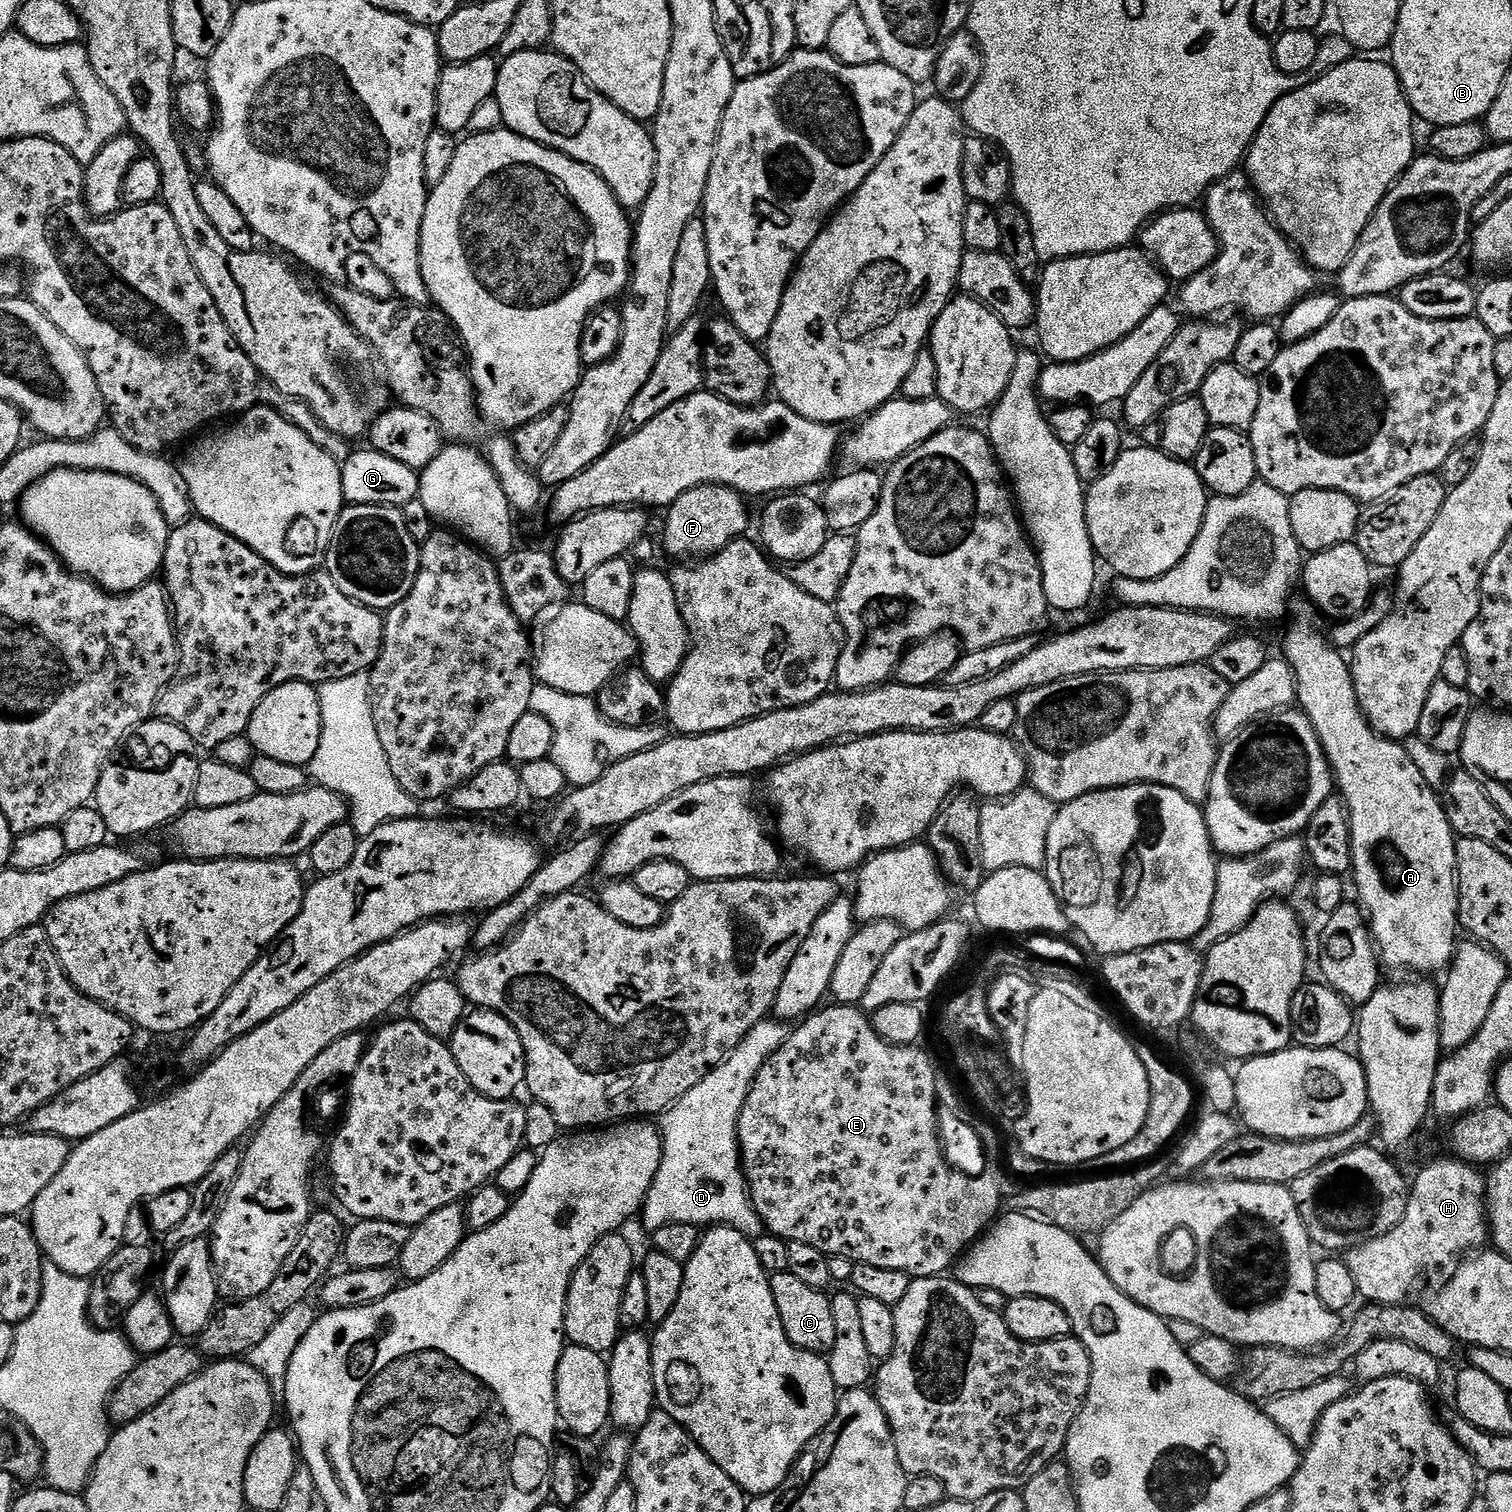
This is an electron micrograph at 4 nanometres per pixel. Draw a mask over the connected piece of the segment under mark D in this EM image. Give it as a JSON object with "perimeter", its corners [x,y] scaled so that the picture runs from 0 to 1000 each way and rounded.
{"perimeter":[[[513,673],[503,675],[472,708],[459,718],[459,721],[438,736],[439,763],[425,800],[429,813],[454,808],[485,812],[498,821],[506,817],[505,806],[499,800],[495,791],[495,781],[492,780],[489,769],[487,748],[497,716],[505,703],[518,692],[521,683],[522,681]]]}

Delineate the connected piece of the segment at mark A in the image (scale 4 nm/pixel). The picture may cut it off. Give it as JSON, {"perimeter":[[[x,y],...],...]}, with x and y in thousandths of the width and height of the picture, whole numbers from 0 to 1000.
{"perimeter":[[[860,410],[852,418],[852,421],[849,423],[849,436],[852,437],[853,441],[857,449],[857,462],[858,468],[865,473],[867,483],[870,485],[870,488],[873,491],[874,499],[878,504],[882,514],[883,521],[885,522],[886,526],[888,527],[888,531],[892,536],[892,546],[894,549],[894,573],[893,575],[893,580],[897,584],[897,593],[899,600],[903,604],[904,610],[906,612],[906,618],[909,622],[909,626],[911,630],[911,634],[916,641],[918,640],[921,643],[952,643],[960,637],[960,633],[962,632],[964,626],[964,621],[963,622],[963,616],[964,617],[964,583],[963,581],[963,560],[964,554],[960,550],[958,540],[955,538],[955,533],[953,527],[950,526],[947,521],[942,518],[942,516],[938,508],[935,507],[931,501],[931,496],[928,491],[913,488],[907,479],[902,474],[902,471],[899,469],[899,465],[897,462],[897,454],[894,453],[894,442],[892,437],[886,434],[887,432],[884,431],[879,423],[872,418],[868,413]]]}

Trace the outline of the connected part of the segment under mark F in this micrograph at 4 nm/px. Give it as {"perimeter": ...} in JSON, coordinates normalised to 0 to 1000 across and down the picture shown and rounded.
{"perimeter":[[[465,320],[457,323],[440,337],[440,341],[442,342],[439,344],[438,364],[440,362],[443,367],[448,368],[450,372],[473,368],[494,353],[492,351],[495,349],[495,336],[492,333],[493,331],[490,326],[476,320]]]}

